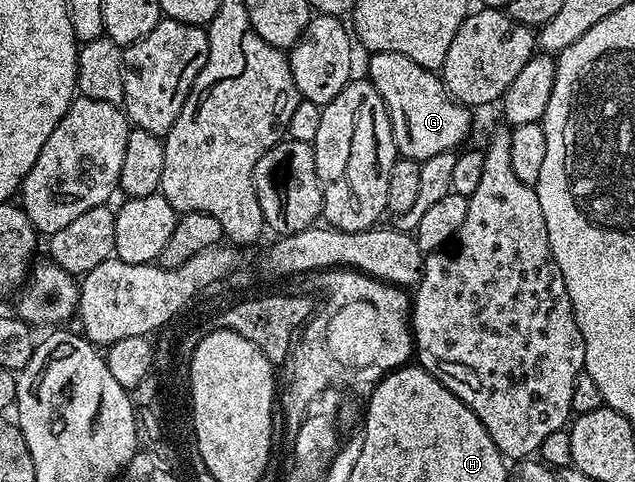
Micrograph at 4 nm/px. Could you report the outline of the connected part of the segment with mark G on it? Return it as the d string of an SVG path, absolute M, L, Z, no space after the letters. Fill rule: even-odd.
M374 53L367 59L366 77L386 103L399 156L422 162L430 155L459 150L467 142L464 140L472 129L473 110L453 98L433 70L397 53Z

